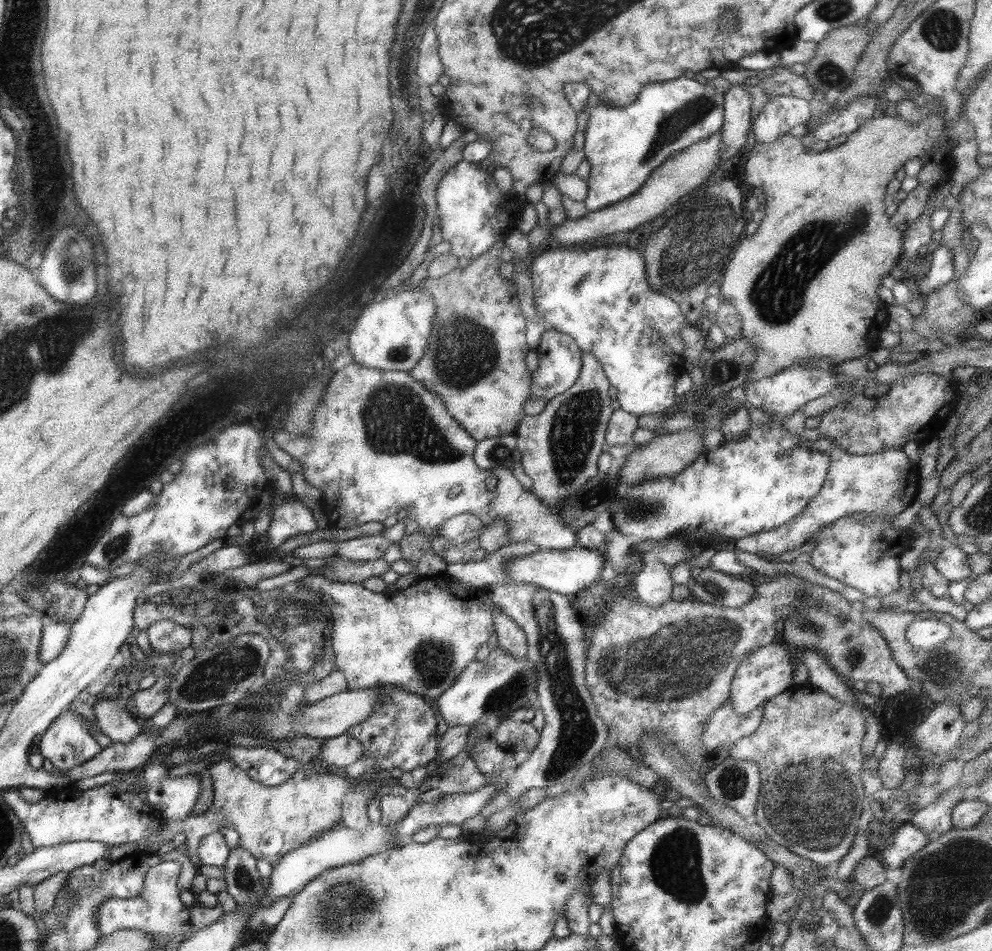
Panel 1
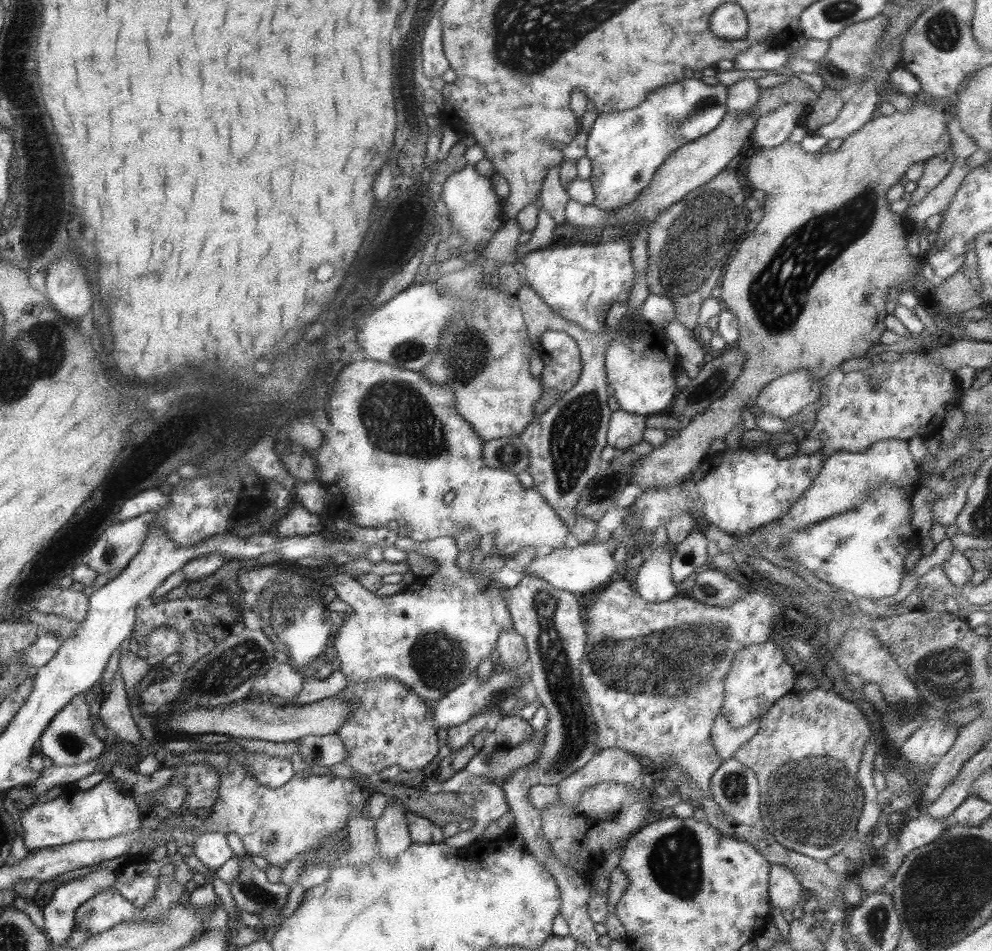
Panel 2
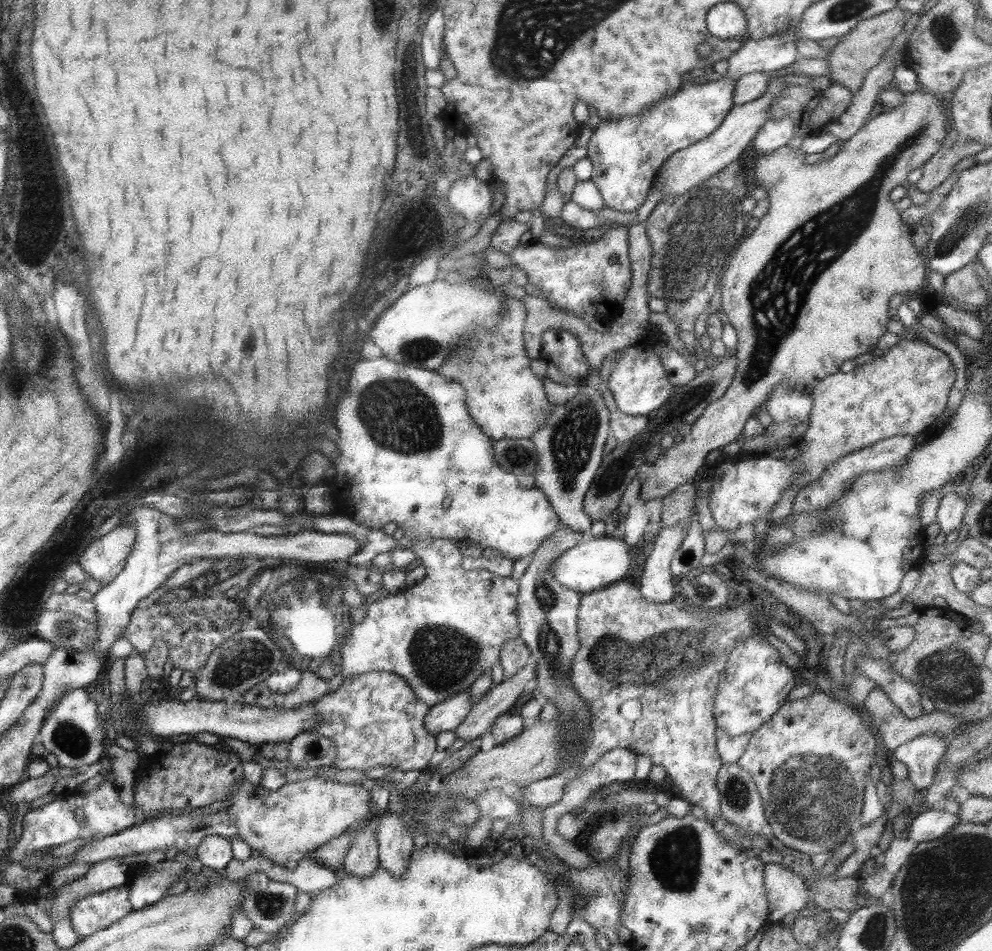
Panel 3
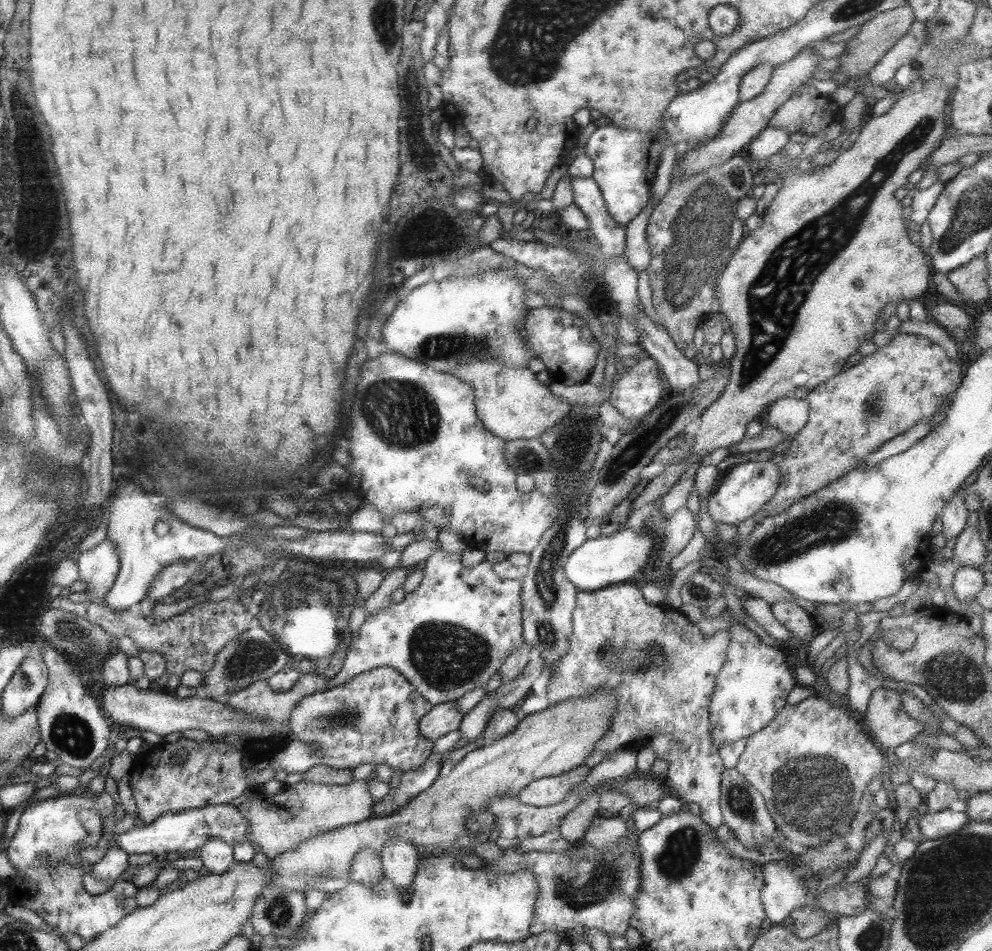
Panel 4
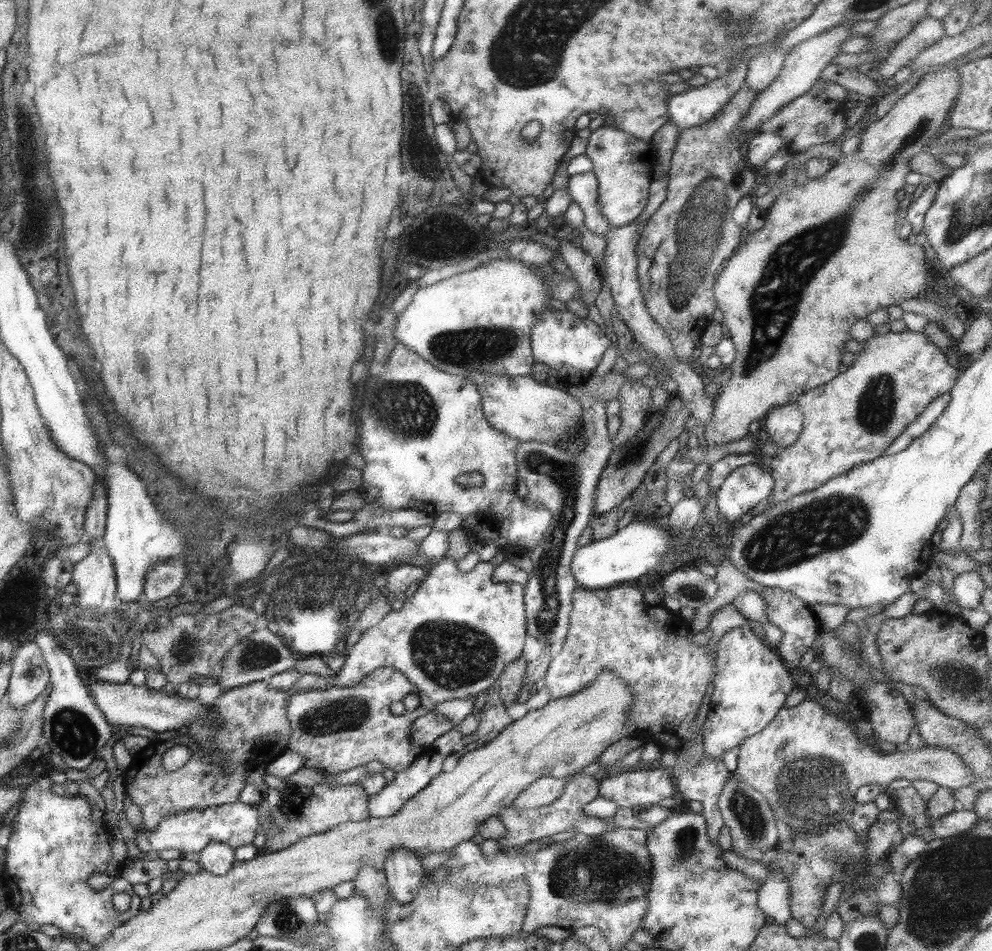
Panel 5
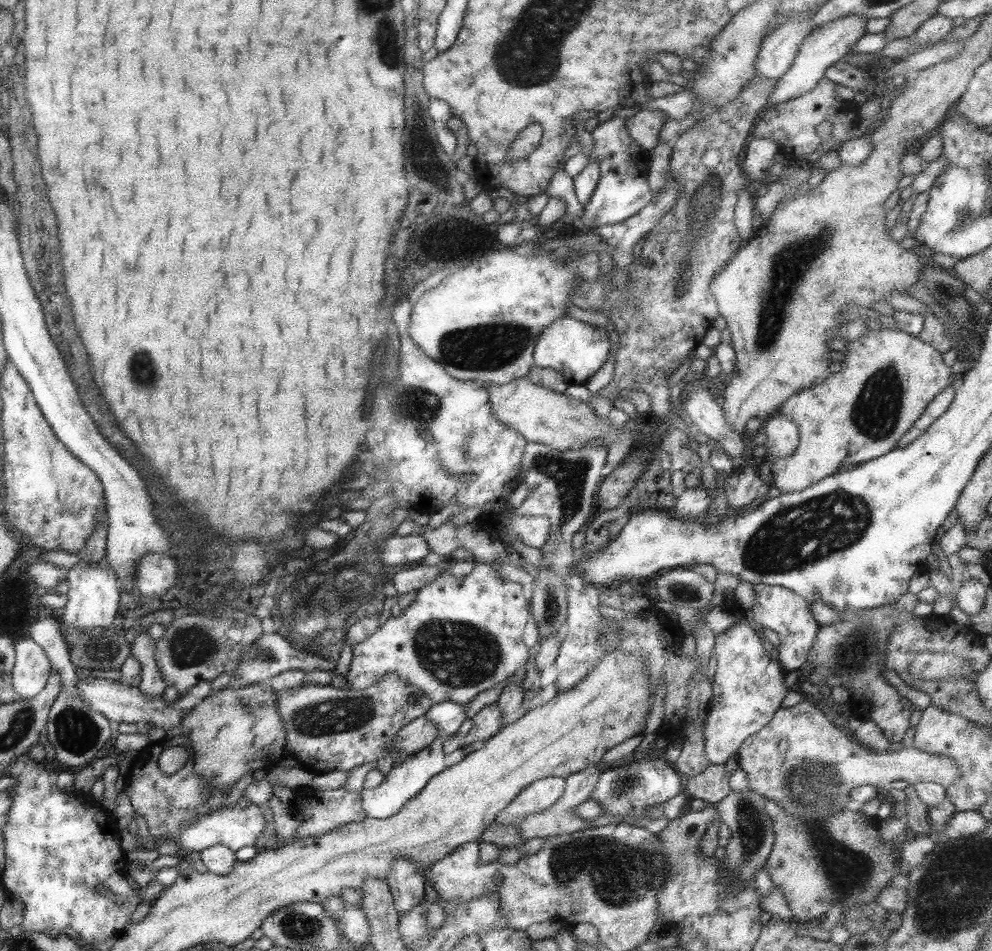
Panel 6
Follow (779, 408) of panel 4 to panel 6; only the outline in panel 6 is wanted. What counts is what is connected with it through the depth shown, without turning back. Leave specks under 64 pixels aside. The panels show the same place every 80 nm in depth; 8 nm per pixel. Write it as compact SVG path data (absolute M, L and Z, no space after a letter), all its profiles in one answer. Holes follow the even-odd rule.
M778 412L767 417L760 430L765 434L766 466L775 460L789 457L798 445L797 425Z

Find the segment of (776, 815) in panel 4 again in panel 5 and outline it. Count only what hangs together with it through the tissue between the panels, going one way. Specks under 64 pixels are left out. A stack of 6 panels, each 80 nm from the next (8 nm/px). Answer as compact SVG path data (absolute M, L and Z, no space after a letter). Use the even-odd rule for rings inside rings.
M808 698L792 708L780 709L775 717L762 730L746 736L738 744L736 769L738 780L753 791L760 793L769 808L775 811L777 820L786 824L793 832L807 832L819 824L833 825L845 821L854 806L855 792L861 786L875 784L880 788L888 787L898 780L926 781L943 790L957 790L975 780L975 776L965 763L950 750L938 746L909 746L905 752L897 750L883 753L880 749L859 738L852 724L850 714L839 718Z

